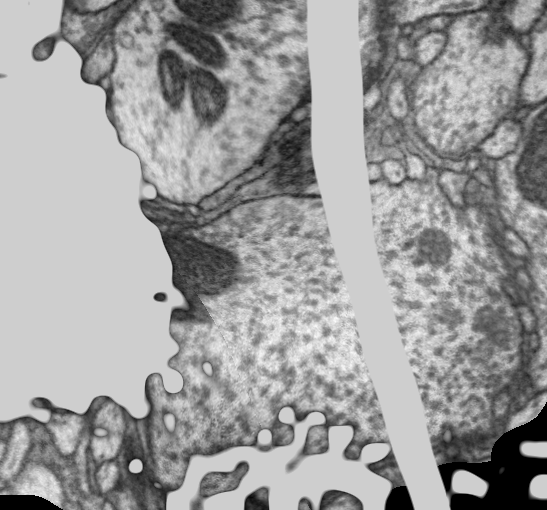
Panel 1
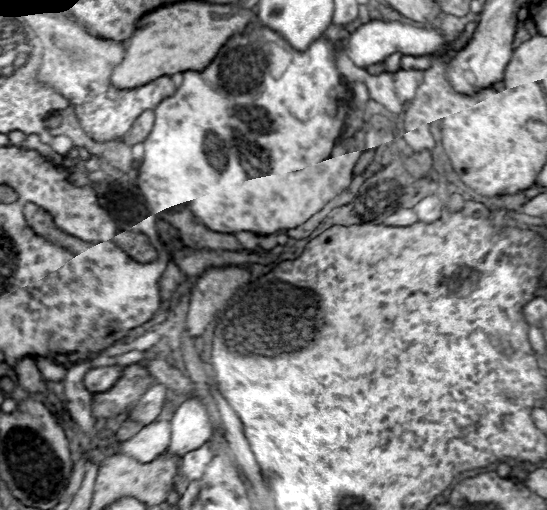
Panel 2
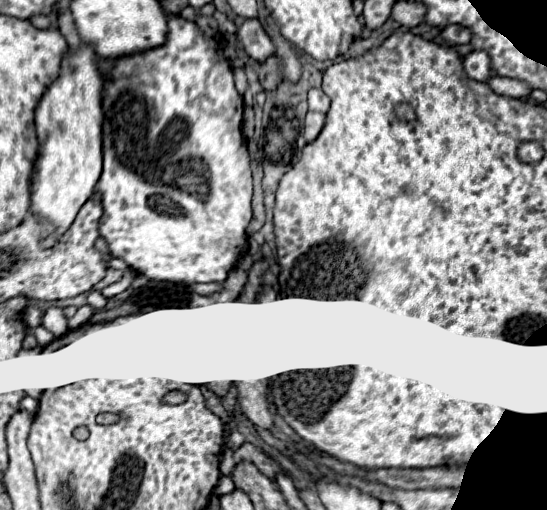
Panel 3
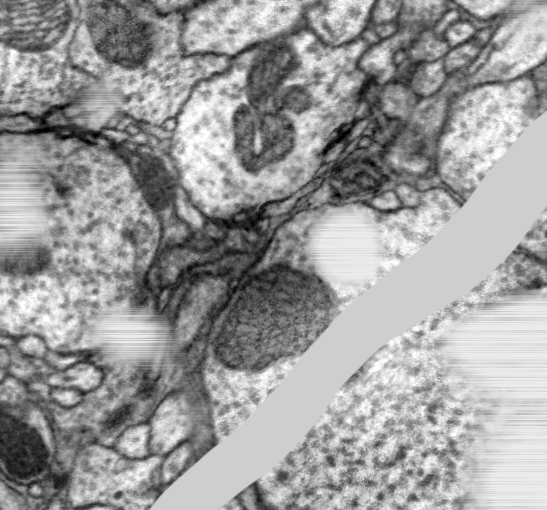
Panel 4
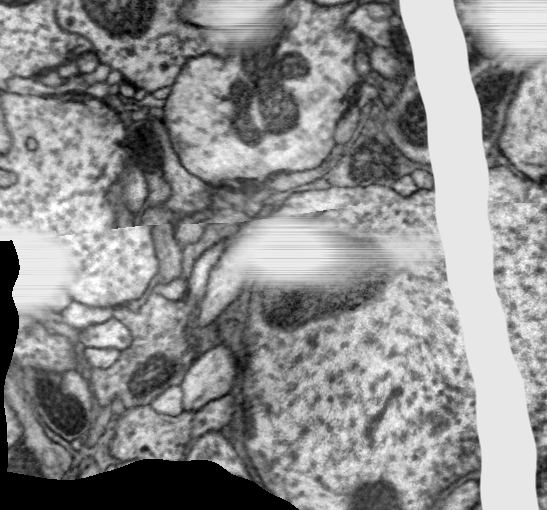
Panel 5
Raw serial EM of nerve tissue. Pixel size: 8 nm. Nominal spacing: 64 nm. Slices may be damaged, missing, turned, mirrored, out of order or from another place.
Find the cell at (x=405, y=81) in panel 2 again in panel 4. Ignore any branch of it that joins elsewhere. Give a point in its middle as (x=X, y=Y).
(x=459, y=57)

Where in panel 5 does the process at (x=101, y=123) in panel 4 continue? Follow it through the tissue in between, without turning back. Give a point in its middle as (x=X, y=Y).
(x=103, y=71)

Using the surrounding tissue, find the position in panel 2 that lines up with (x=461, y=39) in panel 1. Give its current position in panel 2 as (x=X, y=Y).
(x=435, y=83)

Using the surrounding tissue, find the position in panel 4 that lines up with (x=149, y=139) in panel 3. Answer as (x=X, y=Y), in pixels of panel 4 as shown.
(x=280, y=79)

